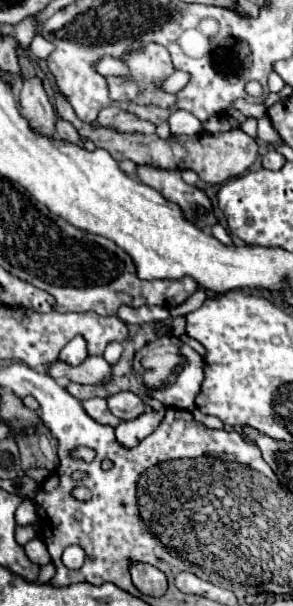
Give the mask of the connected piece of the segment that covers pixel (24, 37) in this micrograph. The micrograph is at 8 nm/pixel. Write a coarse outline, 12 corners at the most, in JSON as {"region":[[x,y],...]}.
{"region":[[28,17],[18,25],[18,41],[30,45],[34,37],[34,19]]}

